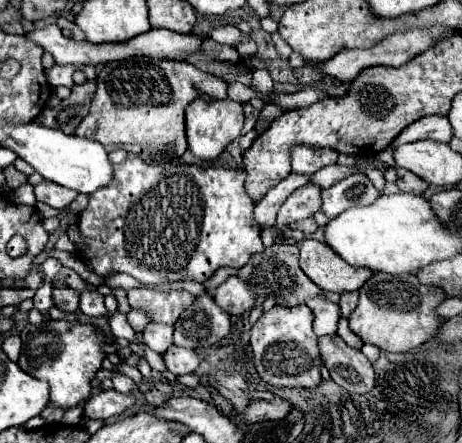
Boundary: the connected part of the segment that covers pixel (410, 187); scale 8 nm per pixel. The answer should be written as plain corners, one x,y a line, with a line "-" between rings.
394,167
396,173
398,173
398,187
402,191
410,191
410,193
416,193
416,195
422,195
426,189
428,189
428,183
418,179
414,173
410,173
408,169
402,169
402,167

